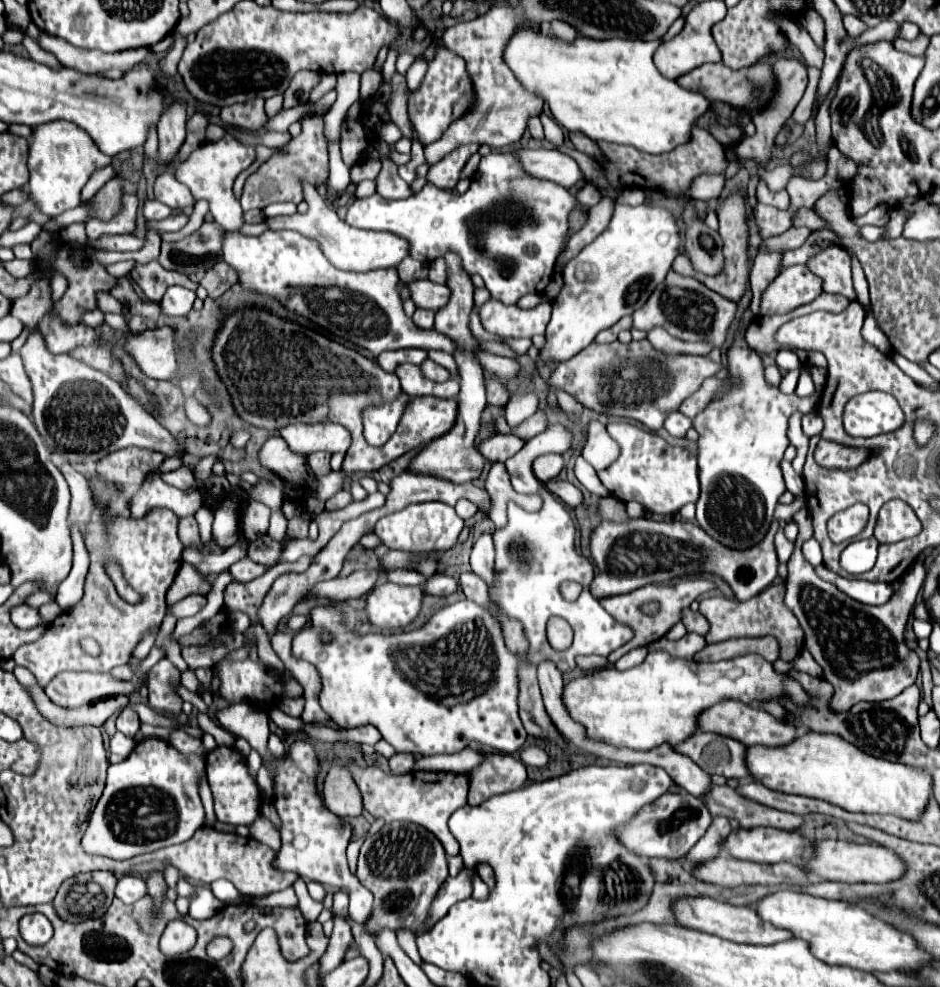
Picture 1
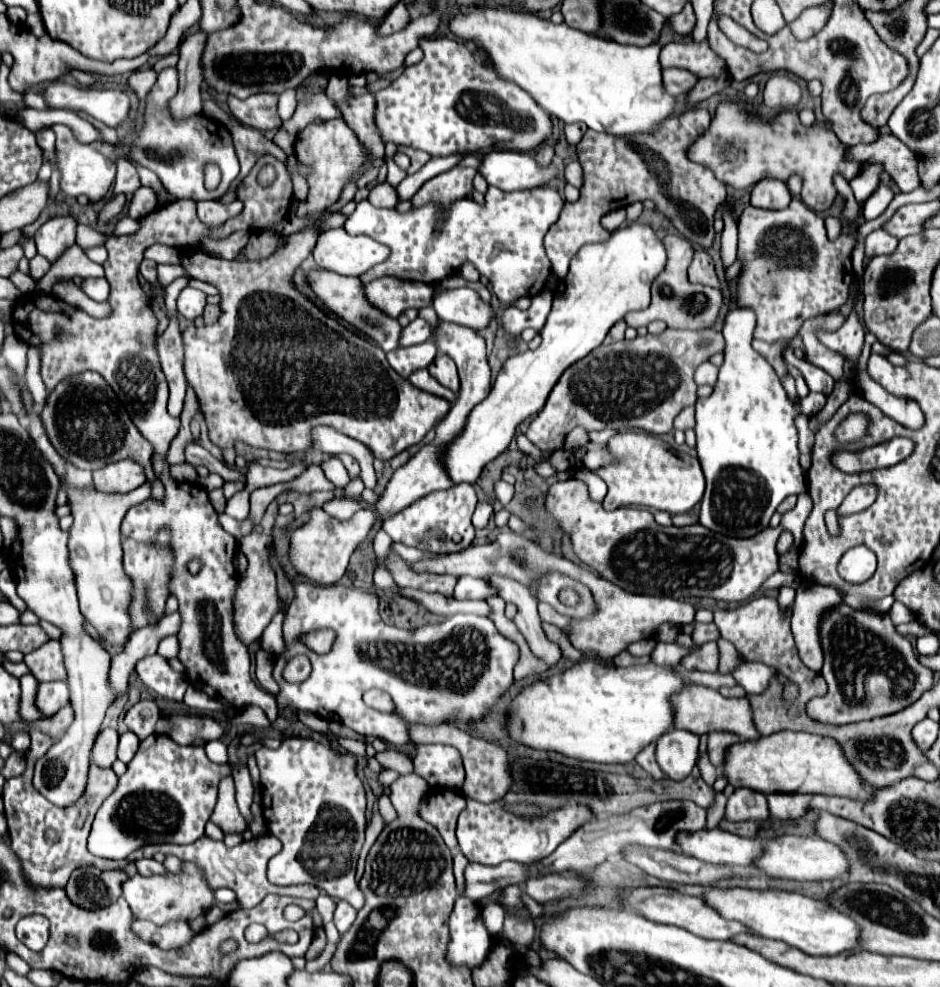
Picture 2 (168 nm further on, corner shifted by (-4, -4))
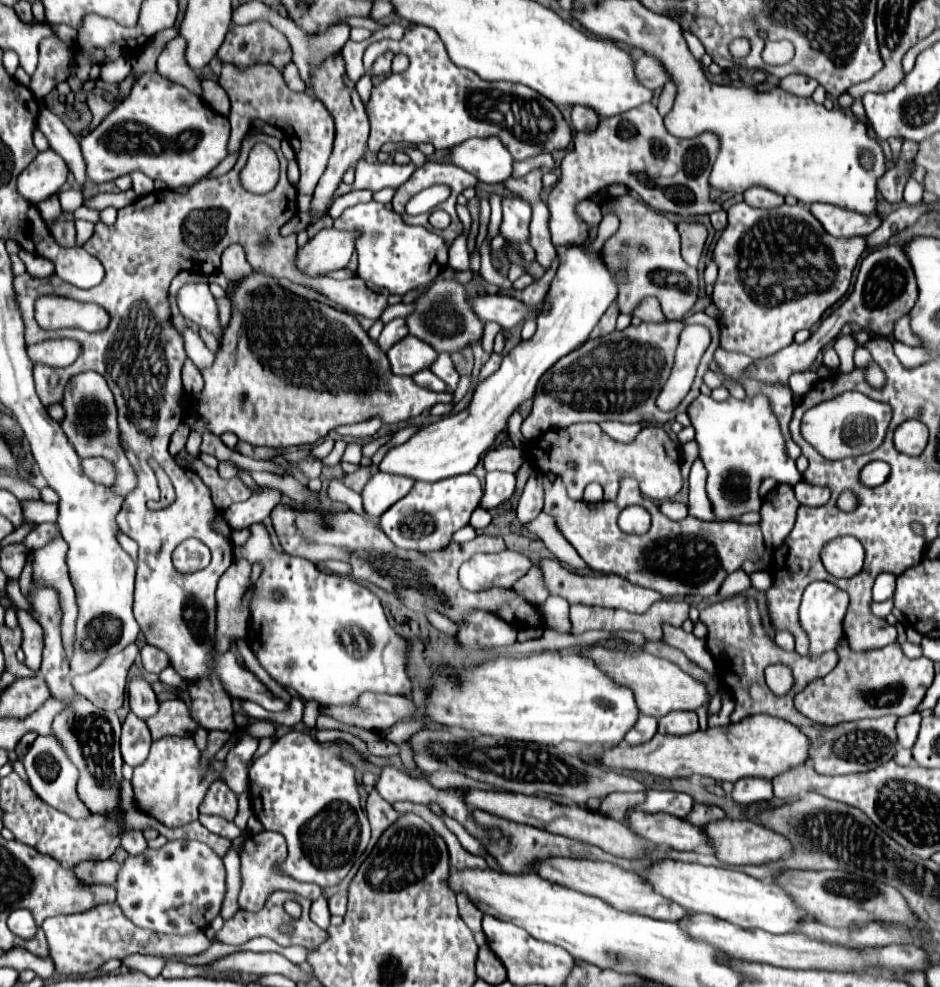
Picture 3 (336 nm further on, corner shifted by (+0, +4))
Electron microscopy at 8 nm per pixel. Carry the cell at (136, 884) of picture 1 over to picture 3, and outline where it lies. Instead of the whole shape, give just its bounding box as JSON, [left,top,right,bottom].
[117,841,225,935]

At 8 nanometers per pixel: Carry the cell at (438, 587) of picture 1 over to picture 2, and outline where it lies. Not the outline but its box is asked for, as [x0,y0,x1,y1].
[453,577,495,599]

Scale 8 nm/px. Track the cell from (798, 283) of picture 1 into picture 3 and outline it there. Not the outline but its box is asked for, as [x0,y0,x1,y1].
[713,203,865,359]

